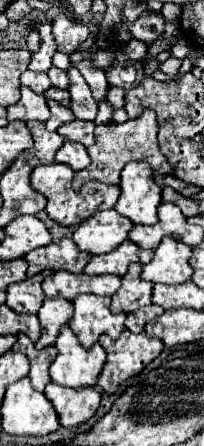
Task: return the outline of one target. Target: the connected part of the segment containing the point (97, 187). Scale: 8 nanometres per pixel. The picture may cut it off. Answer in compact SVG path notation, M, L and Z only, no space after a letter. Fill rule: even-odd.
M58 162L34 168L32 188L46 196L48 216L62 226L78 226L78 224L82 224L82 220L94 216L96 212L106 210L106 208L114 208L114 204L120 196L118 186L108 186L108 184L102 184L102 182L86 182L80 192L74 192L72 190L72 170L68 170L64 164L58 164Z

